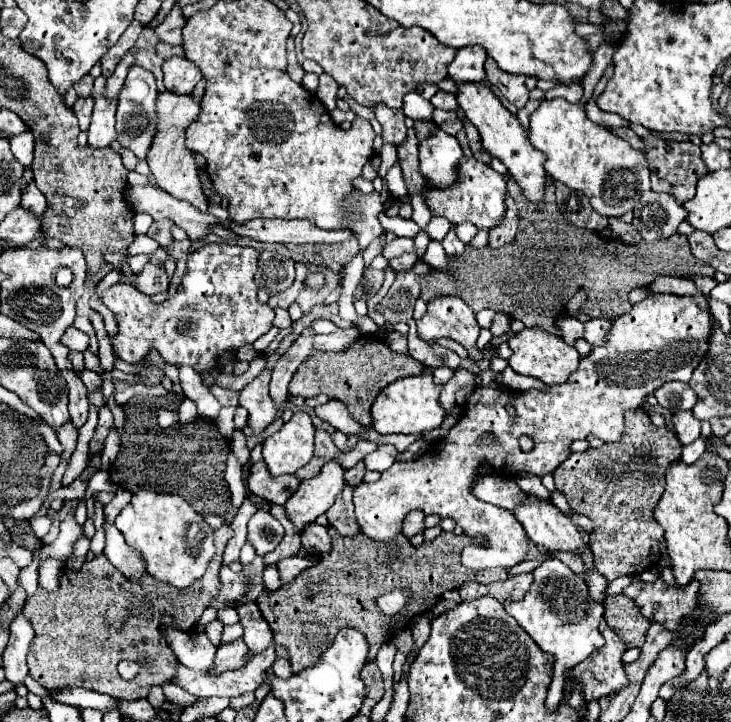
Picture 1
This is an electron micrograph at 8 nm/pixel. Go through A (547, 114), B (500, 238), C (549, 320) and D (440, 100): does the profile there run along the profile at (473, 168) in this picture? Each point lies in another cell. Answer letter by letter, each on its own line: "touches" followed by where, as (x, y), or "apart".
A: apart
B: touches (504, 213)
C: touches (506, 184)
D: apart

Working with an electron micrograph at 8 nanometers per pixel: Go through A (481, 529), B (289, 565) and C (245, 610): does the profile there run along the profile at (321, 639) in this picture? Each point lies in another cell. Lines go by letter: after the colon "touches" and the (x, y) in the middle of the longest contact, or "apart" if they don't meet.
A: touches (482, 545)
B: touches (300, 573)
C: touches (265, 620)

